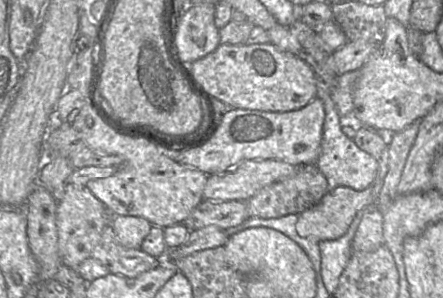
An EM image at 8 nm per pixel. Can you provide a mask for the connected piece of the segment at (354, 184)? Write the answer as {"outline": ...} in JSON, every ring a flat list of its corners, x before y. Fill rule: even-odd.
{"outline":[[316,73,315,79,317,86,316,97,323,102,325,109,321,150,315,165,327,179,328,192,339,186,363,191,376,180,378,162,370,154,361,150,353,139,350,139,342,132,340,116,332,100,332,92,329,92,328,88,318,79]]}

